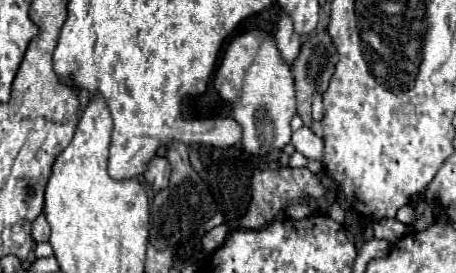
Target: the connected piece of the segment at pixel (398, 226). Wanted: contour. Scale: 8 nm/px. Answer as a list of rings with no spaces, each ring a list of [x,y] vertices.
[[[382,218],[374,224],[374,236],[384,238],[390,244],[396,244],[404,236],[404,232],[406,232],[406,226],[396,218]]]

